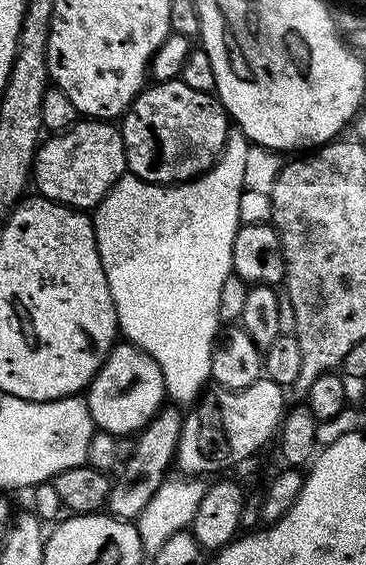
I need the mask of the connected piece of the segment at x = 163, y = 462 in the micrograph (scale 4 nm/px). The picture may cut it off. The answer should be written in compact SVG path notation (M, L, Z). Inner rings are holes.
M164 405L156 411L146 427L138 432L134 440L136 441L135 448L132 449L131 456L127 460L126 458L122 460L121 470L123 469L123 472L116 477L115 484L112 485L111 492L107 495L106 510L116 519L128 521L138 519L145 507L149 505L149 501L153 500L153 495L161 488L163 481L168 478L167 470L175 463L184 418L184 412L178 406Z

